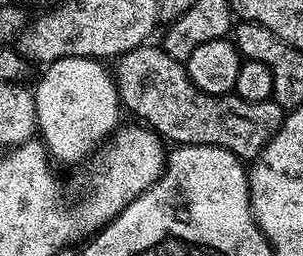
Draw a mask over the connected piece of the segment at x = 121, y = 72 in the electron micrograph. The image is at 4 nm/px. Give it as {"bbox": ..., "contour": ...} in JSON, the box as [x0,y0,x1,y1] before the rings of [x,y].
{"bbox":[112,45,284,161],"contour":[[[143,45],[132,49],[128,53],[117,56],[112,67],[114,83],[118,86],[118,98],[127,112],[135,115],[135,120],[158,132],[163,140],[174,145],[212,145],[228,149],[233,155],[243,161],[253,161],[266,147],[271,139],[282,127],[284,112],[282,106],[273,101],[265,103],[249,103],[239,99],[237,95],[209,95],[200,89],[188,77],[185,66],[179,60],[168,57],[161,46]]]}

